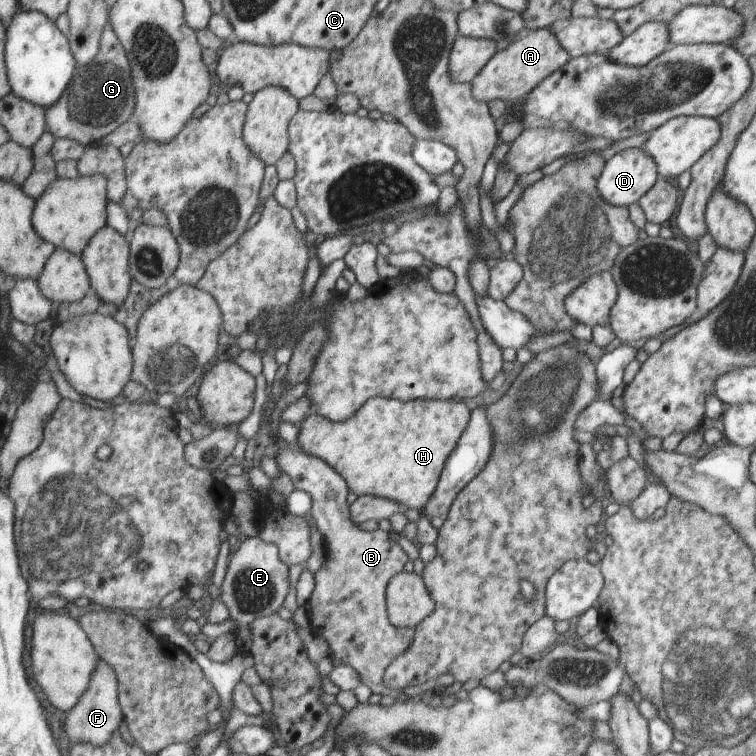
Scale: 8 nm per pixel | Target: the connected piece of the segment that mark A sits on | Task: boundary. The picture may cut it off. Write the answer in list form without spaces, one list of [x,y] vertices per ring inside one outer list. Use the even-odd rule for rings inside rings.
[[[542,27],[525,31],[518,39],[511,42],[504,50],[500,50],[487,62],[486,68],[471,80],[475,98],[480,102],[504,100],[512,105],[523,101],[536,86],[542,84],[558,69],[562,69],[571,55],[556,38],[550,27]]]

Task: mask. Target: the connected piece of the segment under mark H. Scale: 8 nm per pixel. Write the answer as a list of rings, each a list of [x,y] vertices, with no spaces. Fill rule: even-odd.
[[[382,397],[371,398],[344,422],[331,422],[323,415],[312,410],[305,416],[300,426],[297,446],[306,454],[327,462],[347,481],[349,490],[357,496],[372,495],[398,502],[403,508],[422,511],[424,505],[434,496],[439,478],[446,468],[451,453],[454,452],[459,438],[471,424],[472,406],[457,398],[448,400],[416,399],[401,401]]]

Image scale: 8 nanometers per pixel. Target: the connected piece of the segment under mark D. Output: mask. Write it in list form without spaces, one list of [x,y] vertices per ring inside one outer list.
[[[626,148],[616,153],[604,166],[599,180],[600,194],[614,206],[628,207],[658,182],[656,162],[642,148]]]

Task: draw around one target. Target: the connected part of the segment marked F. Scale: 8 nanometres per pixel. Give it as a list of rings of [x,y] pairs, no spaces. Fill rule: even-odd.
[[[100,658],[100,666],[92,676],[90,688],[84,694],[79,705],[68,713],[66,721],[66,731],[71,739],[71,744],[80,744],[80,742],[92,742],[96,746],[112,742],[112,734],[119,730],[122,722],[123,712],[119,705],[117,692],[117,678],[112,666]]]

